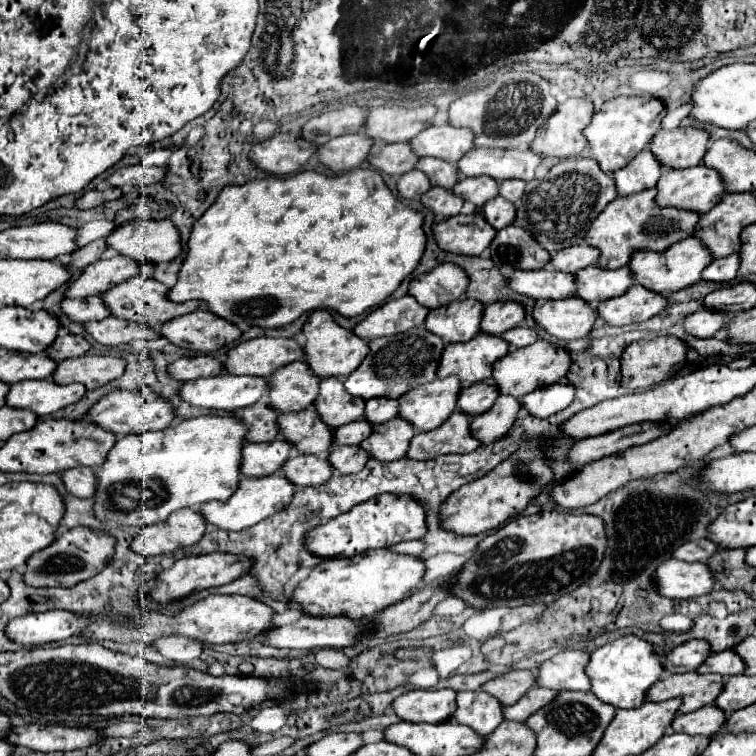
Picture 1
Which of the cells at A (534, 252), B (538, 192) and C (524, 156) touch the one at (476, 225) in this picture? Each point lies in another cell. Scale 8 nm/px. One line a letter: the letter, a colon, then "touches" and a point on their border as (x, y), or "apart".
A: touches (492, 239)
B: apart
C: apart

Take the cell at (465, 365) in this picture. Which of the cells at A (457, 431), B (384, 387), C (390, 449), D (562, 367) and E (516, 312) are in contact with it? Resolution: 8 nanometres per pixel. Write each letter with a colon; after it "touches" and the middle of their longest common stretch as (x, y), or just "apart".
A: apart
B: touches (439, 360)
C: apart
D: touches (493, 363)
E: touches (490, 334)

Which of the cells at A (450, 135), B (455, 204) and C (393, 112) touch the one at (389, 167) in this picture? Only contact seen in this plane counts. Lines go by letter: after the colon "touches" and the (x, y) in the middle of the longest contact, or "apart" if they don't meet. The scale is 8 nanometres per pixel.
A: touches (412, 149)
B: apart
C: touches (391, 143)

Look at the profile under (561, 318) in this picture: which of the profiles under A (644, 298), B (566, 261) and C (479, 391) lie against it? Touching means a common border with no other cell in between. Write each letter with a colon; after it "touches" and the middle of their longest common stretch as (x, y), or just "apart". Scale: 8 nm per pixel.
A: touches (595, 313)
B: apart
C: apart

